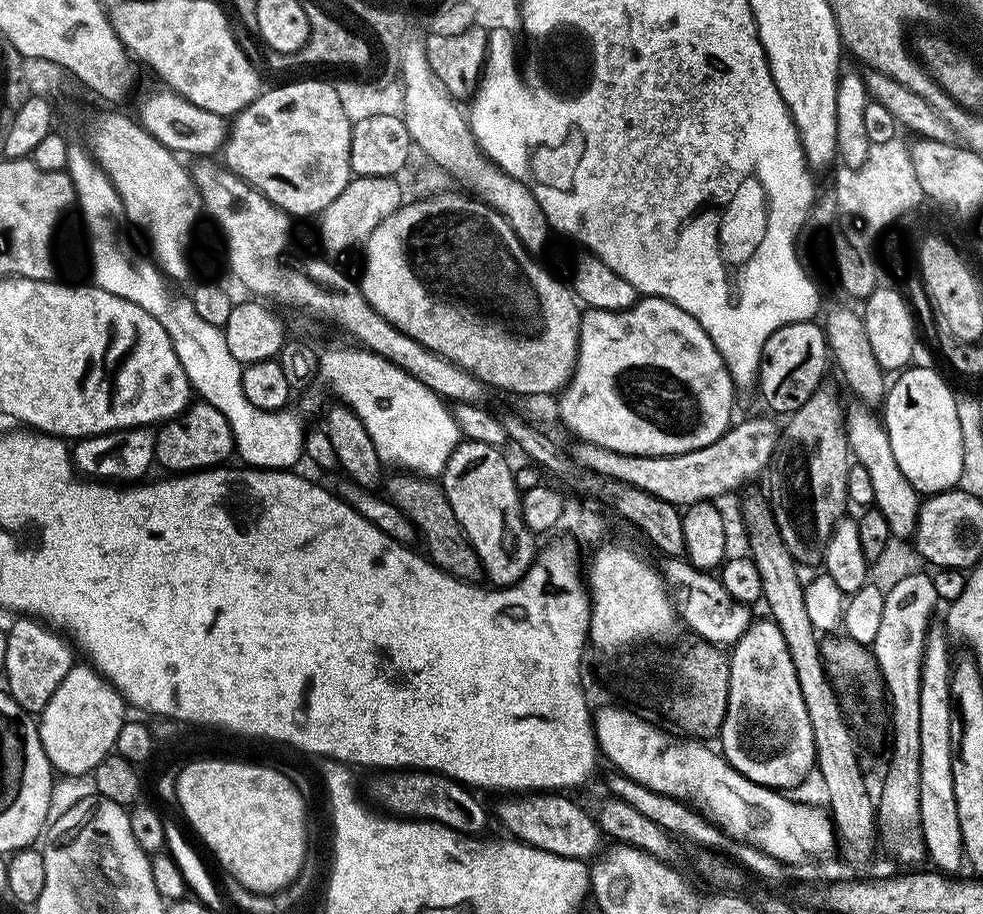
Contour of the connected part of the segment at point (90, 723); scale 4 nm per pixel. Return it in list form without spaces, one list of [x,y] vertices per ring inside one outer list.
[[[73,663],[70,674],[66,674],[66,678],[62,678],[62,686],[58,686],[58,690],[54,690],[54,698],[50,698],[44,711],[39,713],[40,741],[46,750],[46,758],[52,763],[52,767],[57,773],[65,772],[68,776],[80,776],[83,772],[84,775],[91,774],[98,766],[98,762],[113,755],[119,731],[124,726],[125,697],[107,675],[101,674],[95,667],[93,668],[88,664]]]

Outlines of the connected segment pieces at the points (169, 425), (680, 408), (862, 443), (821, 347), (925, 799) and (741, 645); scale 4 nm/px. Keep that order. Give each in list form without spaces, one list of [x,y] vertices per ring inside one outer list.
[[[203,402],[193,403],[184,412],[159,425],[156,432],[156,464],[169,468],[172,474],[203,472],[206,468],[218,468],[229,463],[236,451],[236,438],[230,422],[222,418],[214,406]]]
[[[644,296],[637,299],[633,308],[627,308],[621,312],[611,312],[610,310],[598,310],[588,308],[580,318],[580,346],[576,357],[576,371],[568,382],[566,389],[558,400],[558,414],[565,425],[568,424],[576,431],[575,435],[579,439],[586,440],[590,444],[597,444],[607,451],[620,452],[622,455],[642,455],[642,456],[676,456],[684,455],[694,450],[702,450],[703,447],[710,446],[726,434],[734,424],[732,418],[732,403],[736,400],[737,385],[728,373],[728,365],[720,351],[714,346],[714,342],[698,326],[698,322],[686,310],[674,306],[674,302],[663,300],[657,296]]]
[[[852,408],[843,417],[842,424],[848,433],[848,447],[855,463],[861,464],[870,474],[871,485],[874,486],[874,508],[882,513],[890,526],[893,537],[908,538],[913,535],[916,516],[922,503],[916,488],[902,474],[898,462],[894,462],[894,450],[890,450],[888,431],[883,426],[881,417],[876,416],[868,408]]]
[[[799,320],[793,324],[782,326],[766,338],[766,346],[760,355],[760,370],[758,381],[760,380],[760,392],[764,395],[764,400],[776,412],[791,414],[809,400],[815,392],[821,391],[824,380],[824,371],[830,368],[830,353],[828,351],[828,340],[824,337],[824,329],[819,323],[812,320]]]
[[[929,623],[921,658],[921,780],[919,835],[924,837],[923,851],[932,859],[931,867],[952,874],[965,867],[962,826],[958,826],[958,806],[954,798],[954,701],[950,690],[953,657],[948,656],[949,629],[943,623]]]
[[[753,619],[740,641],[731,649],[728,669],[728,709],[718,733],[724,759],[748,780],[763,788],[788,790],[784,788],[802,783],[804,775],[809,769],[813,769],[815,763],[815,738],[811,730],[810,715],[803,702],[802,686],[798,686],[798,674],[790,658],[790,646],[786,644],[786,638],[775,620]]]

